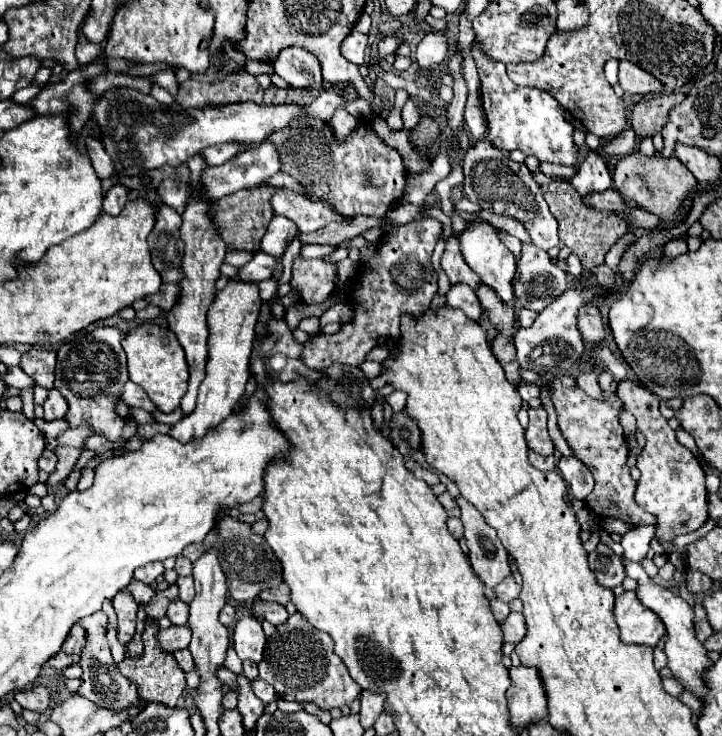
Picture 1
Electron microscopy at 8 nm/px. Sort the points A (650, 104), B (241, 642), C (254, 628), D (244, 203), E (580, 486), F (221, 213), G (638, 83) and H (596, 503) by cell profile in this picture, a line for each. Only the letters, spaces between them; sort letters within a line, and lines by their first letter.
A
B C
D F
E
G
H

